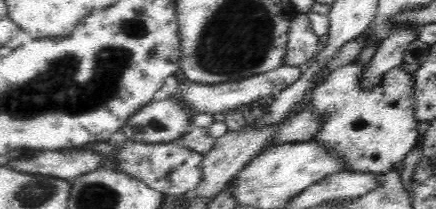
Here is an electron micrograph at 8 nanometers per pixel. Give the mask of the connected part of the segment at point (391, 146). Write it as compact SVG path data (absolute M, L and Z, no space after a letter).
M356 61L345 64L345 66L332 70L313 88L308 96L309 102L312 103L318 115L326 115L326 122L320 124L320 132L314 136L314 141L334 151L346 163L346 171L382 174L395 167L400 167L402 160L410 154L410 150L420 143L418 122L414 114L414 73L398 66L382 76L382 82L376 88L362 90L359 82L364 68L366 65Z

